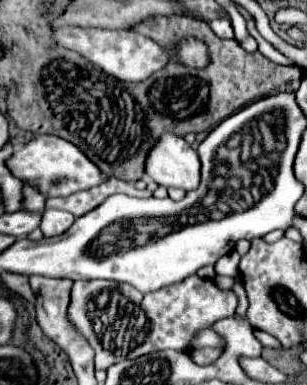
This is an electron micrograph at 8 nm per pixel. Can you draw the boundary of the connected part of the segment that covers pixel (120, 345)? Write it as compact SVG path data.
M197 275L149 295L139 293L127 283L95 279L73 283L67 317L95 349L95 369L107 369L123 359L135 359L155 349L185 351L199 329L207 329L219 319L233 317L237 303L239 299L233 291L223 291L215 281Z

